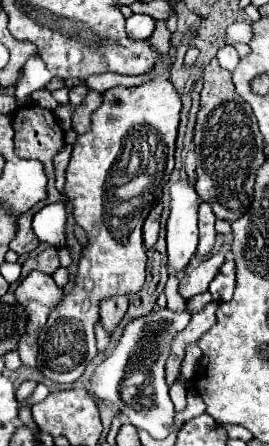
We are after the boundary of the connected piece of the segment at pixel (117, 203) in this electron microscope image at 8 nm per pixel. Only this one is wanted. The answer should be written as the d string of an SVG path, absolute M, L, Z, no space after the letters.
M170 45L168 54L171 64L165 74L153 82L141 84L137 88L113 88L103 94L101 108L93 114L93 126L89 132L81 134L73 146L71 162L67 166L65 192L73 204L75 222L87 232L89 244L81 250L79 274L75 288L61 300L59 308L51 312L43 332L39 334L39 370L55 382L73 382L77 380L89 360L95 358L95 334L93 326L99 320L99 300L111 294L133 294L145 282L145 248L141 238L141 226L151 208L159 202L163 184L169 180L173 170L173 152L175 136L179 126L181 100L171 86L170 70L176 60L176 50Z

